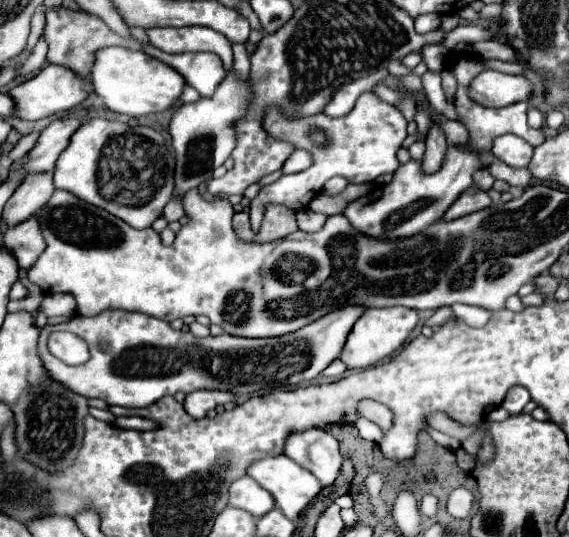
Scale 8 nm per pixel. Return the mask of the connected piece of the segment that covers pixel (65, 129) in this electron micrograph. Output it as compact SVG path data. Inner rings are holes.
M62 119L62 121L54 121L52 125L48 125L40 133L34 149L28 153L28 163L24 165L22 179L30 173L52 171L56 165L56 159L68 147L70 137L80 127L80 123L82 121L78 121L78 119Z

